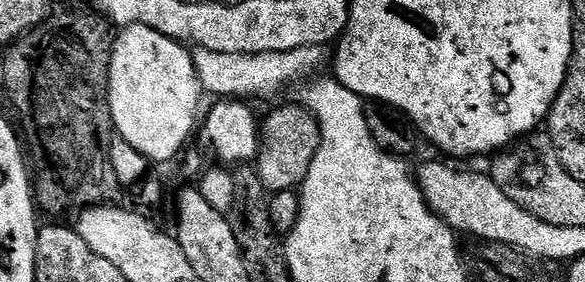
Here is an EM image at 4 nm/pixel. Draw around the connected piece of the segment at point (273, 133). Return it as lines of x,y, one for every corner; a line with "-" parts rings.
300,104
281,106
270,112
259,126
259,145
255,159
255,169
263,188
267,192
278,190
297,190
304,182
307,172
311,168
311,160
315,160
315,152
319,152
321,143
321,129
312,112

